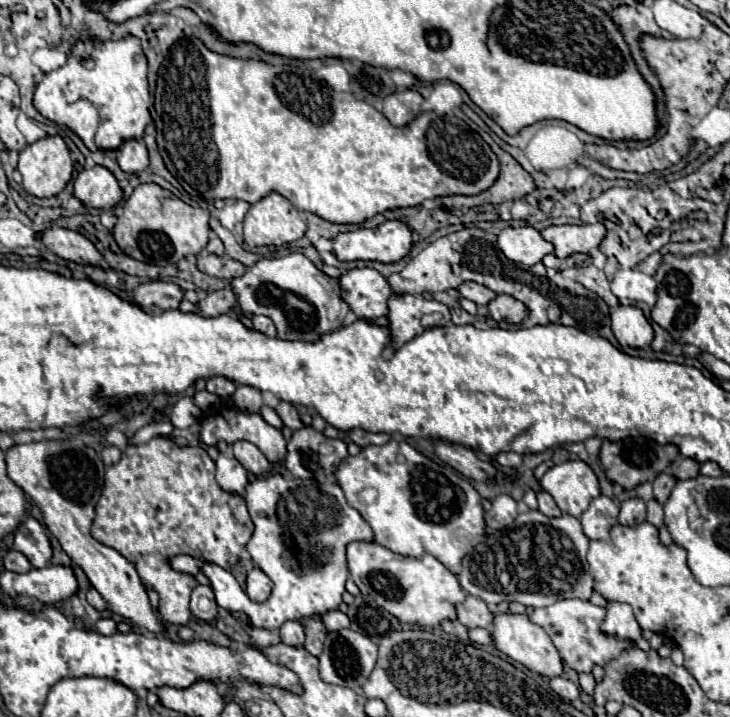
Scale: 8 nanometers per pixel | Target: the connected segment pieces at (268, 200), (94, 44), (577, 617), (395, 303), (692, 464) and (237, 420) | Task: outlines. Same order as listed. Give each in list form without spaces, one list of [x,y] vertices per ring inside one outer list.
[[[270,193],[254,203],[244,217],[244,241],[250,247],[292,243],[306,233],[298,209],[280,193]]]
[[[126,35],[124,39],[118,41],[100,41],[100,39],[76,41],[68,53],[66,65],[46,73],[44,79],[36,85],[34,107],[46,119],[72,129],[90,151],[94,149],[112,151],[118,149],[126,139],[142,139],[146,125],[152,121],[148,105],[153,104],[153,99],[146,75],[148,75],[148,59],[140,47],[140,39],[134,35]]]
[[[562,599],[556,601],[550,607],[542,607],[542,609],[534,609],[534,613],[528,614],[526,607],[513,601],[509,603],[509,613],[526,614],[530,617],[532,623],[540,625],[552,639],[552,643],[556,645],[556,649],[560,651],[562,661],[574,669],[576,673],[592,673],[594,665],[606,665],[612,659],[620,657],[626,649],[634,647],[632,641],[628,639],[620,639],[618,635],[608,635],[600,629],[600,623],[606,617],[606,609],[604,607],[596,607],[590,601],[580,601],[580,599]]]
[[[392,295],[388,299],[388,329],[390,345],[384,349],[386,355],[394,355],[398,347],[424,333],[422,317],[440,315],[440,323],[450,325],[450,309],[434,299],[424,299],[422,295]]]
[[[678,455],[678,459],[674,459],[672,463],[672,475],[676,479],[692,479],[698,475],[698,469],[700,469],[700,463],[684,455]]]
[[[230,405],[230,407],[222,407],[216,413],[210,413],[202,419],[202,427],[200,427],[200,441],[206,445],[216,445],[218,441],[226,441],[228,447],[232,447],[236,441],[250,441],[254,443],[270,463],[280,463],[286,457],[286,439],[282,437],[282,433],[278,429],[274,429],[272,425],[268,425],[260,413],[250,413],[250,411],[240,411],[238,407]]]

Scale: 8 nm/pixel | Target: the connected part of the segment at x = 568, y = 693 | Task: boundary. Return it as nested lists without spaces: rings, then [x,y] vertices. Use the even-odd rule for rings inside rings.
[[[554,677],[554,679],[550,679],[550,687],[552,687],[552,691],[556,691],[560,697],[564,697],[568,701],[578,699],[578,695],[580,695],[578,687],[572,681],[568,681],[566,677]]]

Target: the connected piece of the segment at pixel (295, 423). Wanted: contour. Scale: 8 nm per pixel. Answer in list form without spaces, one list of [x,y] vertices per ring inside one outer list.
[[[280,401],[274,411],[280,415],[282,423],[284,423],[286,427],[290,427],[292,431],[296,431],[298,427],[302,427],[302,421],[300,421],[300,417],[298,417],[298,411],[296,411],[296,407],[294,407],[292,403]]]

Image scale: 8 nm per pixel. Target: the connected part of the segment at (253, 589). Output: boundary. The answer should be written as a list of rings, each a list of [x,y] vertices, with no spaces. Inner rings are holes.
[[[254,567],[252,571],[248,571],[246,593],[250,595],[250,599],[266,601],[270,597],[270,591],[272,591],[272,579],[260,567]]]

